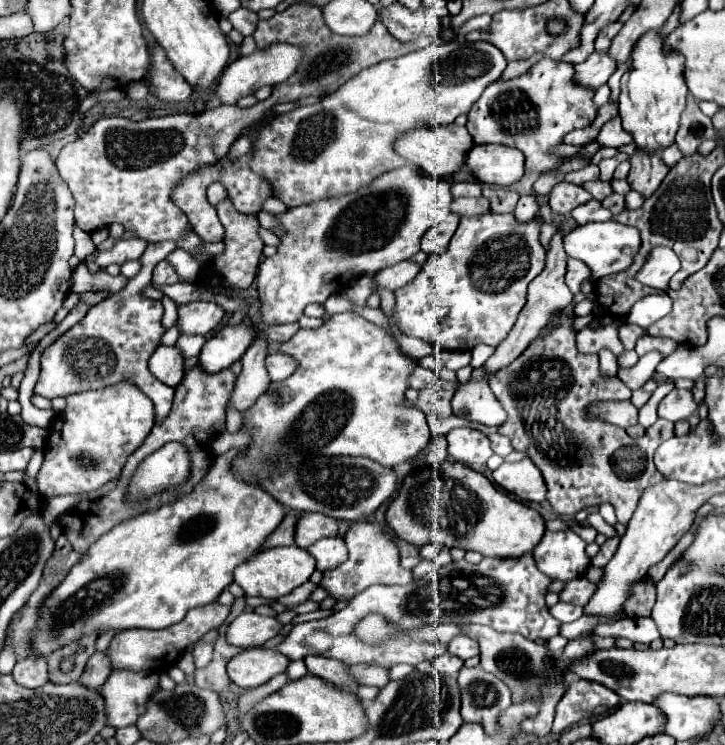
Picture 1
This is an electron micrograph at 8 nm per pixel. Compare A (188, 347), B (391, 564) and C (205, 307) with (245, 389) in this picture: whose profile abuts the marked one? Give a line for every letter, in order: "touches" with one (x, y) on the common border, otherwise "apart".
A: apart
B: apart
C: apart

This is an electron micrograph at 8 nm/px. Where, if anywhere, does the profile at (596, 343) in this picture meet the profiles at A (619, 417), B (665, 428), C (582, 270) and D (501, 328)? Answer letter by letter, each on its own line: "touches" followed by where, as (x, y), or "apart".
A: apart
B: touches (580, 350)
C: apart
D: apart

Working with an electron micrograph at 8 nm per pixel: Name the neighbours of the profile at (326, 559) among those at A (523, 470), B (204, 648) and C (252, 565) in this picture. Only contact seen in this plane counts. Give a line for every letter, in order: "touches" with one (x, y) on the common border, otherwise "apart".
A: apart
B: apart
C: touches (313, 557)

